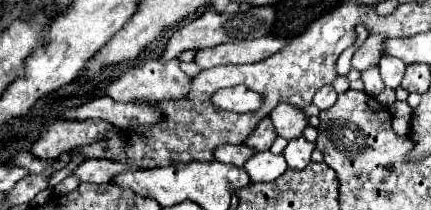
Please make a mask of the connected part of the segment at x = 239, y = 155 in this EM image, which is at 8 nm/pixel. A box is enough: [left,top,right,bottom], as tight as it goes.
[216,144,256,166]

